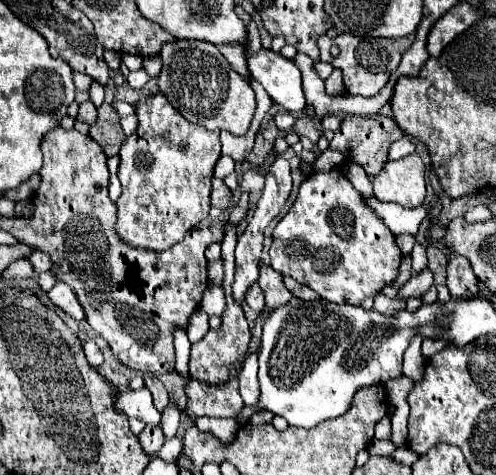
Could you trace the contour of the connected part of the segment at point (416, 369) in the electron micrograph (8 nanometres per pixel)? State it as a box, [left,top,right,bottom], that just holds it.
[404,336,424,382]

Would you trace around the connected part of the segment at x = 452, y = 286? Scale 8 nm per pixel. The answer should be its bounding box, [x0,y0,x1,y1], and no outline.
[448,256,478,298]

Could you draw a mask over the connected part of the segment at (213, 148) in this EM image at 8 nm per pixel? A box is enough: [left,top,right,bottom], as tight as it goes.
[116,92,220,250]

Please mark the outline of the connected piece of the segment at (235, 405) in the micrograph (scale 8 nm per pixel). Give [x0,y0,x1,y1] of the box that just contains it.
[186,380,244,420]

